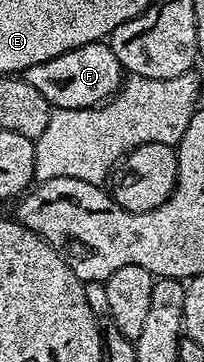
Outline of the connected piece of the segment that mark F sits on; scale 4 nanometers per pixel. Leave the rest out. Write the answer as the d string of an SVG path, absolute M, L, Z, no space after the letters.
M97 42L78 46L78 50L70 50L66 54L58 54L58 58L50 58L50 62L38 62L38 66L30 66L22 78L53 109L65 108L78 110L79 108L99 108L107 100L112 99L120 90L126 73L121 68L118 58L114 58L111 43Z

